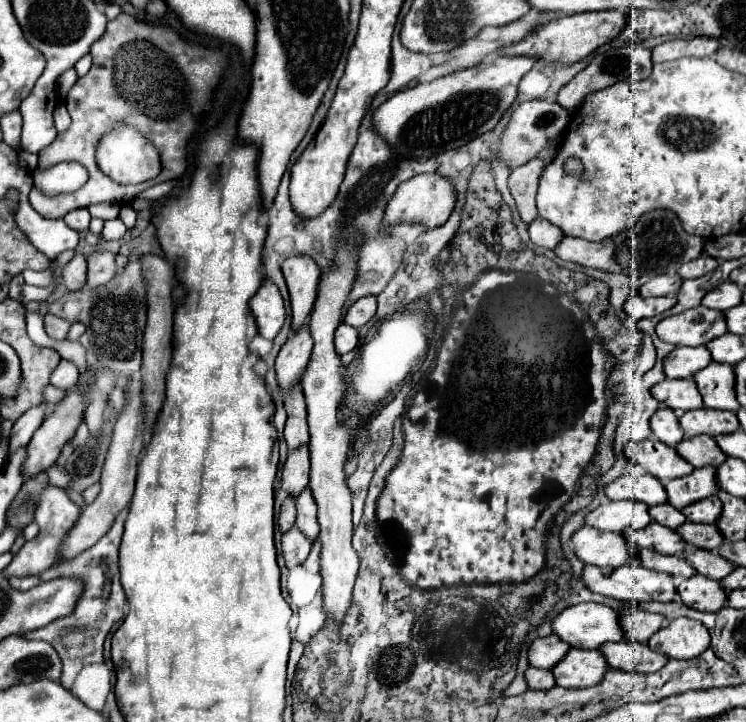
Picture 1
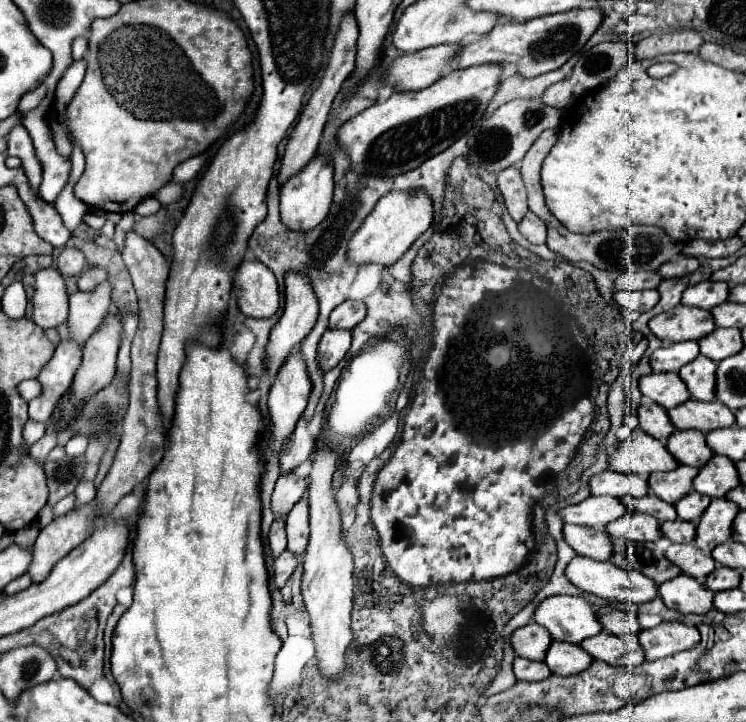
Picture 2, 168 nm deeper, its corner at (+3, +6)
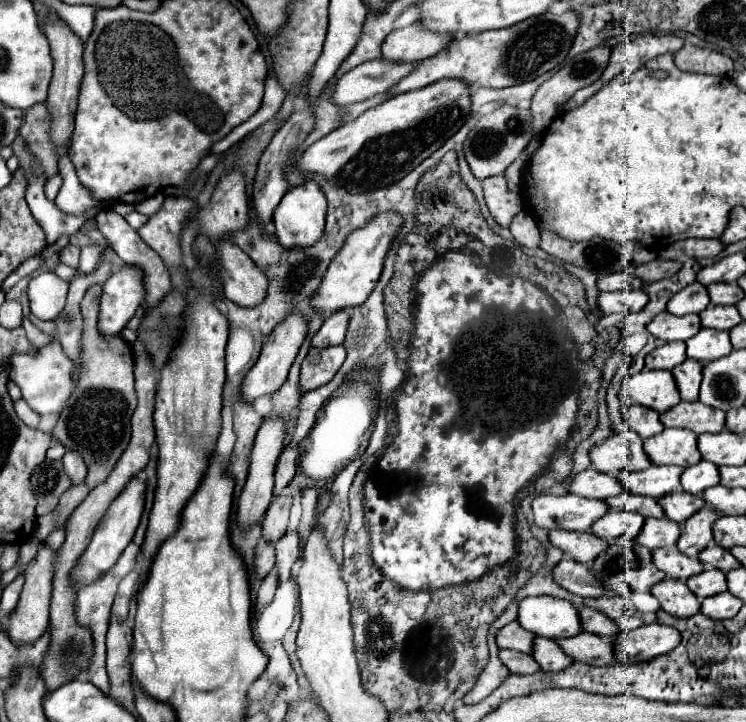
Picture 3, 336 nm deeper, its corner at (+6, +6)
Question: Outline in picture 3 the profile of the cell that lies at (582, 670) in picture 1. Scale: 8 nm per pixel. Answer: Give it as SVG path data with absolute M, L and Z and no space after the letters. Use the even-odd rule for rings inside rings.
M536 637L534 639L532 657L536 659L536 663L544 671L562 671L568 663L572 663L572 659L568 659L564 655L564 651L560 651L560 647L556 647L556 641L546 639L546 637Z

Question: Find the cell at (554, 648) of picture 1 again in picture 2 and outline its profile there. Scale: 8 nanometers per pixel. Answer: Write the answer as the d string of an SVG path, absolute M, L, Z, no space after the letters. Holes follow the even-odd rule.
M533 621L527 623L525 627L517 629L511 635L511 645L513 645L515 653L519 657L533 659L533 661L543 661L545 659L545 653L549 649L551 641L553 641L551 635Z

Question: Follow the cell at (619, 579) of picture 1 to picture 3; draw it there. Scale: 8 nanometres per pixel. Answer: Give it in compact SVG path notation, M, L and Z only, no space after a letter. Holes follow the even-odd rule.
M562 559L554 569L552 569L554 581L564 587L566 591L580 595L580 597L604 597L606 591L592 579L592 571L588 571L588 565L576 563L574 559Z

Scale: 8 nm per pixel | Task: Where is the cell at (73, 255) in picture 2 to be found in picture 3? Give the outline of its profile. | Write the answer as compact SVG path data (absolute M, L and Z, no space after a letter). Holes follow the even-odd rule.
M68 243L66 247L64 247L64 251L62 251L62 255L60 255L60 259L62 259L62 263L66 263L66 265L70 265L70 267L78 267L78 257L80 257L80 247L78 245L72 245L72 243Z

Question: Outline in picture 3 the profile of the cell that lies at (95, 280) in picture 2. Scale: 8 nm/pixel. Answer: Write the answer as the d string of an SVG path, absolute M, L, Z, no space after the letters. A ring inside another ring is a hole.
M92 285L82 299L82 373L74 393L68 399L68 405L60 413L58 425L52 435L66 447L66 443L76 443L72 449L82 455L88 467L86 485L94 489L104 483L112 473L116 461L124 453L130 435L132 435L132 413L136 409L134 393L134 355L132 345L126 343L120 335L104 337L98 331L98 311L100 311L102 285Z

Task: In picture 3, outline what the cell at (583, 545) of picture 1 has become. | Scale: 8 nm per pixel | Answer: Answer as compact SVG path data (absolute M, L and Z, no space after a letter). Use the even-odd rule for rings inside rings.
M556 529L550 531L548 539L554 547L560 547L578 563L592 563L592 559L596 559L600 553L608 549L608 543L604 543L592 533L574 533L574 531Z

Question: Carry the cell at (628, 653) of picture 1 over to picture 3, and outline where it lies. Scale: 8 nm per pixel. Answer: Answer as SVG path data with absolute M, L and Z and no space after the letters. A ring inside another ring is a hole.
M580 631L574 637L556 639L556 643L574 661L586 665L616 663L616 651L612 651L612 639L604 639L600 635L590 635L586 631Z

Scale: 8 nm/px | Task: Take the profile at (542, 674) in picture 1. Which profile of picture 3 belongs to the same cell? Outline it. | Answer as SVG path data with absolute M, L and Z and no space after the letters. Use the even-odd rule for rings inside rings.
M500 649L500 661L510 669L510 673L520 673L520 675L530 675L540 671L540 665L534 661L532 655L526 653L516 653L510 649Z

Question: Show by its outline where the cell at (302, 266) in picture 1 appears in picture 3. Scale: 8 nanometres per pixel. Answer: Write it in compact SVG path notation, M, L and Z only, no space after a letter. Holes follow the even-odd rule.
M292 315L292 319L286 319L280 327L276 327L276 331L264 343L256 365L246 373L246 377L242 381L242 389L240 389L242 399L252 403L254 399L258 399L262 395L276 393L282 387L282 383L286 381L290 365L294 363L294 357L298 355L302 341L304 341L304 319L296 319L296 315Z

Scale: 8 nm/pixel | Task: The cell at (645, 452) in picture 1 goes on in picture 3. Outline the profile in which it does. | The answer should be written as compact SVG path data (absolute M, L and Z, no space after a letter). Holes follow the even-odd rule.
M632 429L610 435L602 445L594 445L588 455L594 469L602 473L618 475L622 469L638 471L650 467L650 461L642 449L642 439Z

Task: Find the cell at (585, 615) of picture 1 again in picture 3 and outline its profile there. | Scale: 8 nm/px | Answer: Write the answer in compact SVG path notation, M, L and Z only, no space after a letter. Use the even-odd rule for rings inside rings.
M556 597L522 599L518 605L518 623L526 631L548 639L578 635L582 629L578 609L570 601Z

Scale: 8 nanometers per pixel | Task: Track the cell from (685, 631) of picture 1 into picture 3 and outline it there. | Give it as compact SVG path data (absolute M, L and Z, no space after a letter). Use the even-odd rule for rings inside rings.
M650 623L634 631L620 631L620 635L614 639L614 649L618 661L642 663L672 651L678 643L680 633L674 627Z

